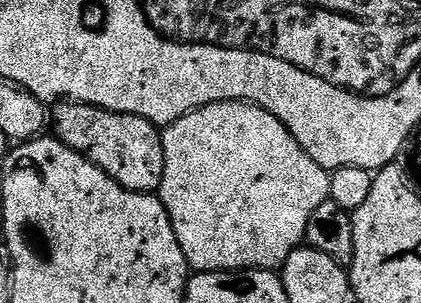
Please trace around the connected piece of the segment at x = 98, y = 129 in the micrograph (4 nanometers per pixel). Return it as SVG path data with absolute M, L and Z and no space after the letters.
M60 103L51 110L50 125L54 130L57 141L61 141L66 147L78 151L90 163L94 163L110 179L114 179L122 187L126 187L135 193L155 194L160 188L164 178L164 154L166 152L166 141L160 138L161 130L153 125L151 121L142 119L138 115L129 113L112 113L109 109L100 109L96 105L81 105L79 103Z

